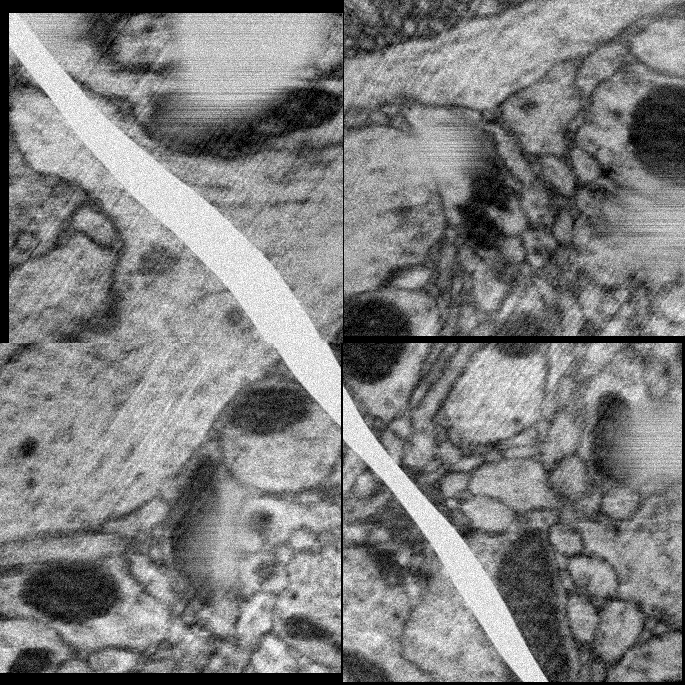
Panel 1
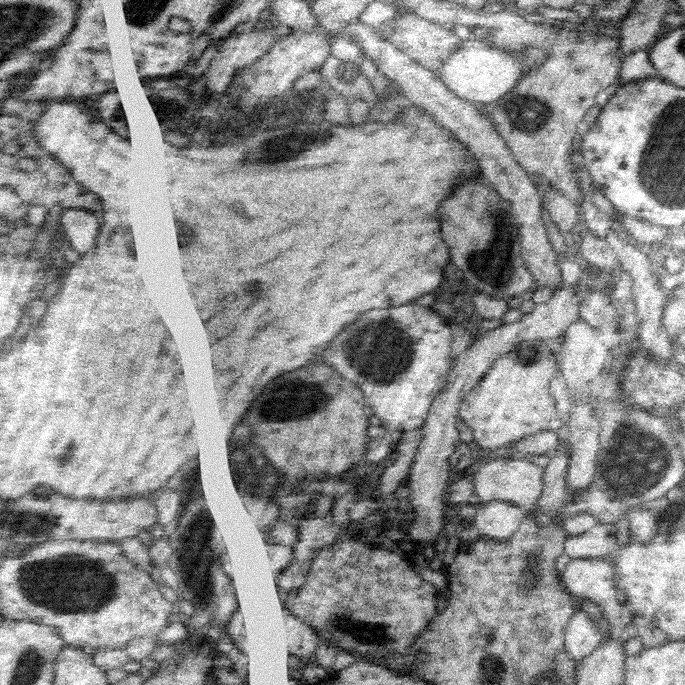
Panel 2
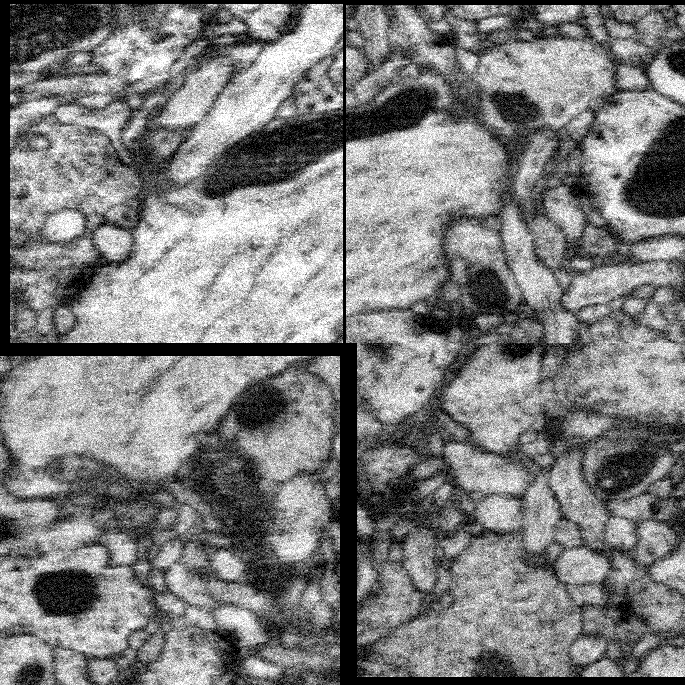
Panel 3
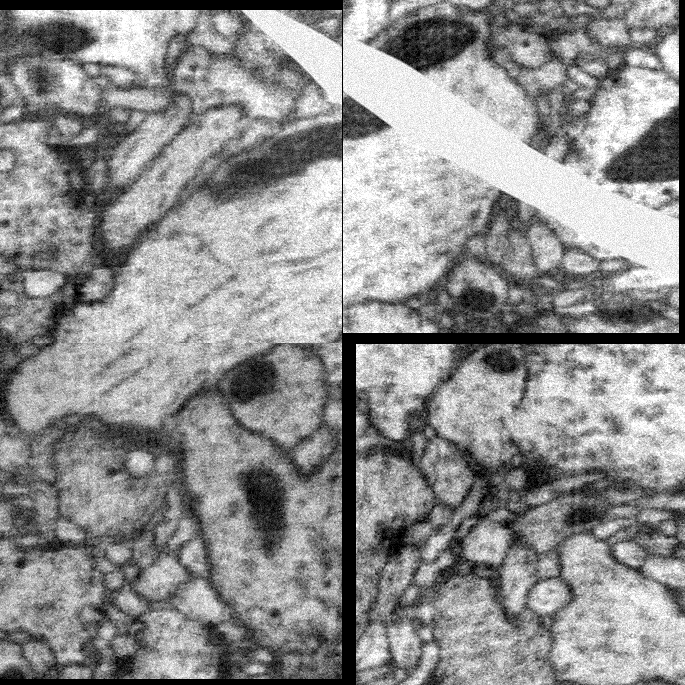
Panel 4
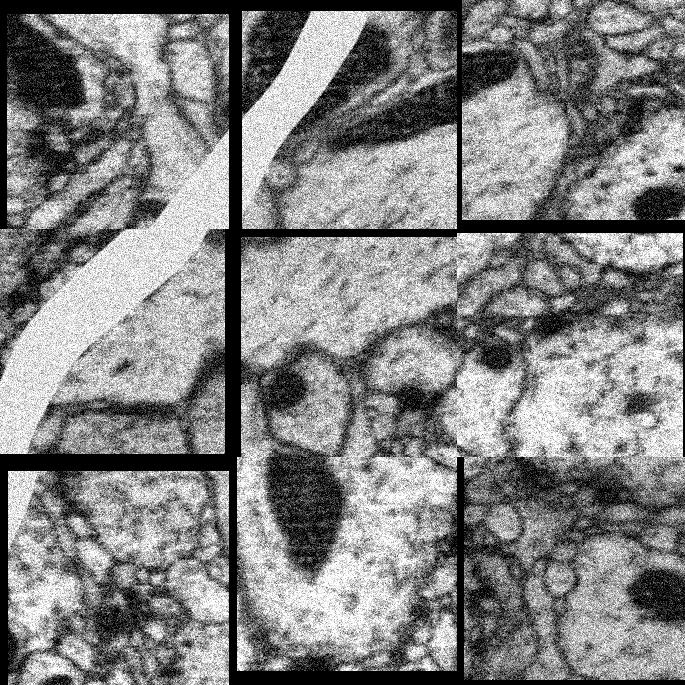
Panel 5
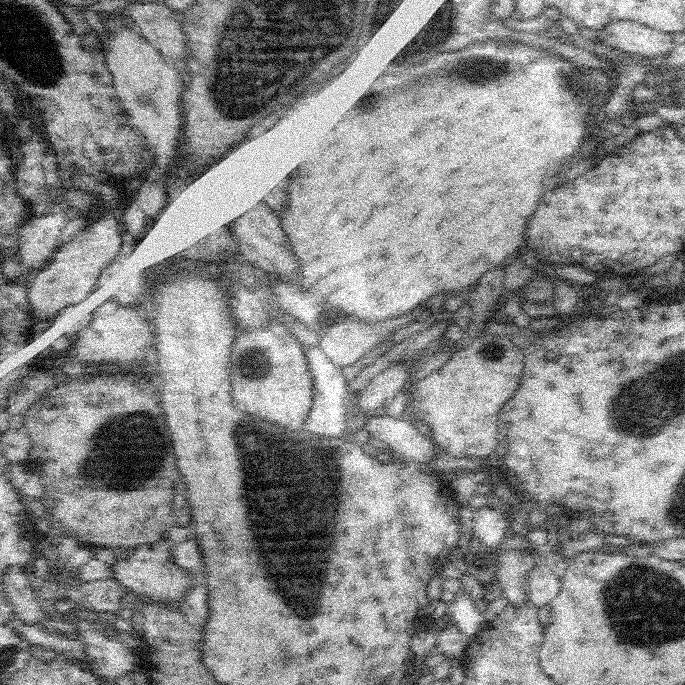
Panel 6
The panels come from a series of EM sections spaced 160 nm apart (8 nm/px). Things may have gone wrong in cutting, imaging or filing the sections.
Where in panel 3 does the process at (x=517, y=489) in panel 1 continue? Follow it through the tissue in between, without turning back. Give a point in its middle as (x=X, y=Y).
(x=481, y=473)

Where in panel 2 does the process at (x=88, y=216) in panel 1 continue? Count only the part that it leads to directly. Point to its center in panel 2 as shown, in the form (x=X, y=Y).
(x=83, y=229)

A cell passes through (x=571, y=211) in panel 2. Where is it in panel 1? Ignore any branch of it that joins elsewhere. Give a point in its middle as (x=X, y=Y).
(x=557, y=171)

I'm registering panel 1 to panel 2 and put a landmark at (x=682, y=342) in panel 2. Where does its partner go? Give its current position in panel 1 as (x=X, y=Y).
(x=681, y=329)

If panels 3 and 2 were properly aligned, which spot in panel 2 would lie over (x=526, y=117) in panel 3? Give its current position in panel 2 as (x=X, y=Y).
(x=535, y=110)

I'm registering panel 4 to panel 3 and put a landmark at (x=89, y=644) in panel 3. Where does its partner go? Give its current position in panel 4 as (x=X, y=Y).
(x=75, y=652)

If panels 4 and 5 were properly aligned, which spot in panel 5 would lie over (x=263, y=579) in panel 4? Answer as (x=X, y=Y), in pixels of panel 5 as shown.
(x=306, y=565)

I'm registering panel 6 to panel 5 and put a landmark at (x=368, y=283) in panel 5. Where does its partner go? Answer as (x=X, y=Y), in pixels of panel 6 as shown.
(x=360, y=283)

